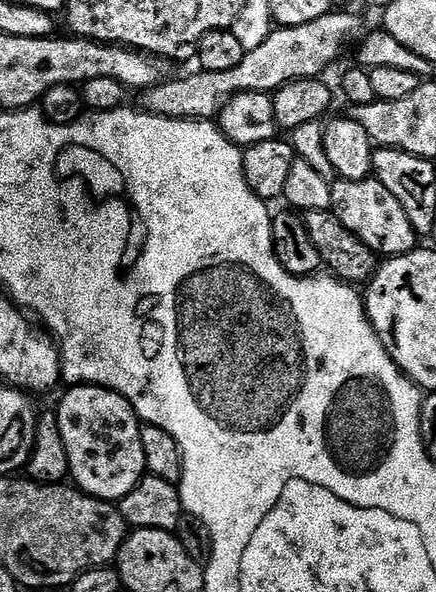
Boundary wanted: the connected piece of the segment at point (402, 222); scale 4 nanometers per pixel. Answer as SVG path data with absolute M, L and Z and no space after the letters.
M338 179L331 182L330 192L332 201L330 211L338 218L340 225L348 229L364 245L368 245L379 257L393 257L395 255L407 255L419 246L420 236L412 229L412 221L408 221L408 213L384 189L384 185L379 179Z

